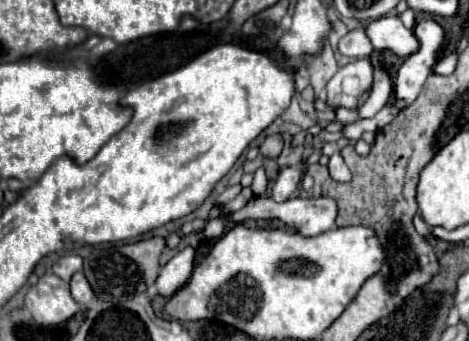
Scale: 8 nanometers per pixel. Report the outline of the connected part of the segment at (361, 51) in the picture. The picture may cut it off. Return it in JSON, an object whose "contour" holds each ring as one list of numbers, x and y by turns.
{"contour":[[356,27,352,31,348,31,340,43,338,43,338,51,342,55,348,55,348,57,368,57,374,47,366,35,366,29,364,27]]}

